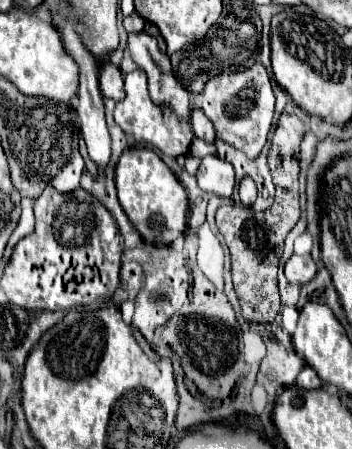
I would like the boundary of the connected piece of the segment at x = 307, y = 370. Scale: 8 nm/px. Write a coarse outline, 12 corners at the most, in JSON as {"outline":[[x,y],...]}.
{"outline":[[306,365],[296,385],[302,389],[318,389],[322,385],[316,371]]}

